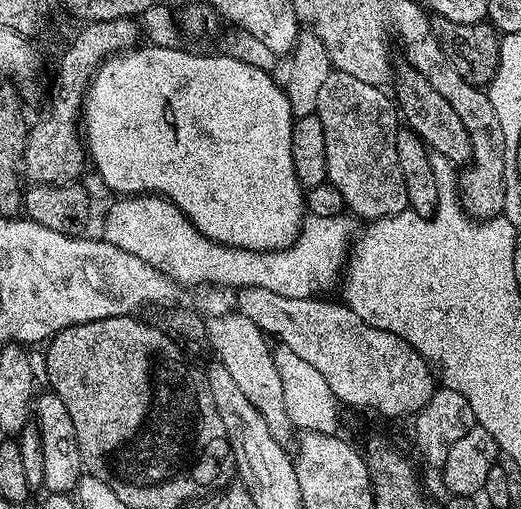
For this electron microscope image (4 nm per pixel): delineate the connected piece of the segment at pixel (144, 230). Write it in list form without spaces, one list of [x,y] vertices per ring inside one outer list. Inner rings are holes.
[[[130,196],[116,199],[116,201],[116,204],[103,216],[102,239],[127,251],[128,254],[134,254],[137,258],[141,258],[141,262],[149,262],[149,266],[153,266],[153,270],[161,270],[161,274],[165,274],[174,284],[180,286],[186,286],[186,284],[223,284],[219,286],[227,290],[241,288],[273,290],[273,294],[281,294],[281,298],[305,298],[306,300],[319,298],[330,293],[327,291],[334,284],[336,287],[341,276],[341,269],[344,267],[349,249],[353,244],[353,232],[351,236],[351,222],[353,220],[347,214],[340,214],[333,218],[308,215],[303,221],[295,243],[290,244],[288,248],[282,248],[280,252],[250,252],[244,248],[229,248],[225,244],[215,244],[194,230],[159,232],[160,201],[158,199]]]

